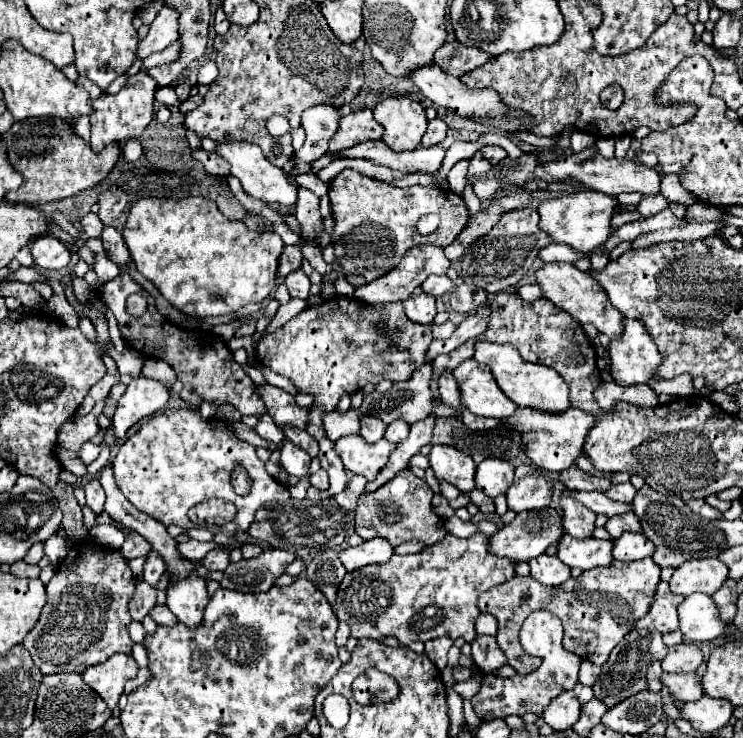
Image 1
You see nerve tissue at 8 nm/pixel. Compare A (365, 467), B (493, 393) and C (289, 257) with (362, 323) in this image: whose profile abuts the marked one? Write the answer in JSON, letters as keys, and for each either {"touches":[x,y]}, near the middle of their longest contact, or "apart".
{"A":{"touches":[338,457]},"B":"apart","C":"apart"}

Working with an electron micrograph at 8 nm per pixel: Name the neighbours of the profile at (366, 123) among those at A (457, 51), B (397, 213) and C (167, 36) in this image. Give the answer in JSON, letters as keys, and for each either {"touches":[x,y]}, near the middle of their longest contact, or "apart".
{"A":"apart","B":"apart","C":"apart"}

